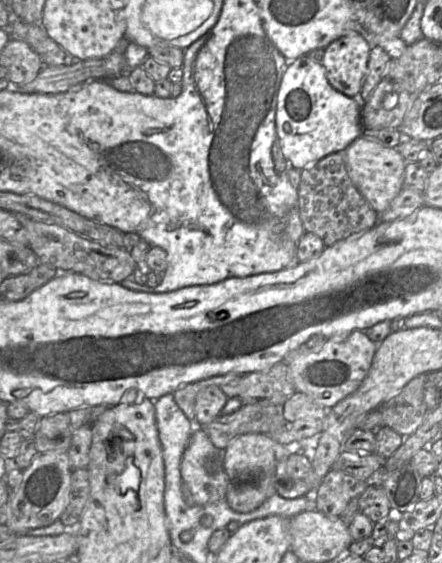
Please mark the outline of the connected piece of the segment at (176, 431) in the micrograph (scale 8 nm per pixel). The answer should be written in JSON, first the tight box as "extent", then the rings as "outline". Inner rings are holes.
{"extent":[154,393,197,524],"outline":[[[173,393],[165,394],[154,400],[154,406],[158,438],[161,444],[164,462],[164,510],[168,523],[170,524],[170,522],[177,521],[177,512],[188,509],[182,492],[180,465],[184,451],[197,425],[183,413],[175,402]]]}

